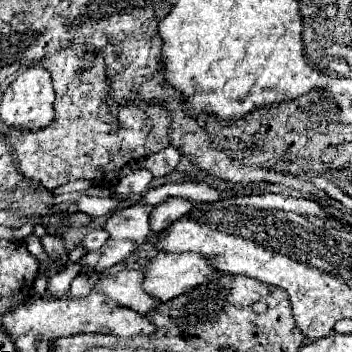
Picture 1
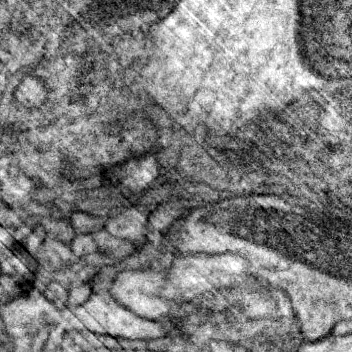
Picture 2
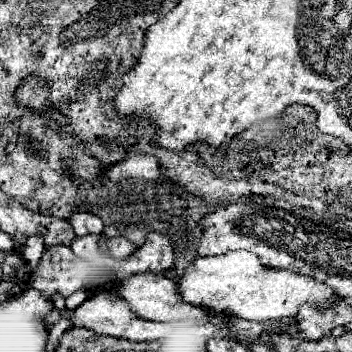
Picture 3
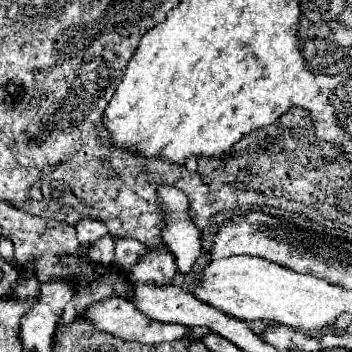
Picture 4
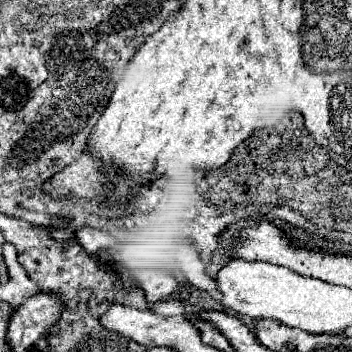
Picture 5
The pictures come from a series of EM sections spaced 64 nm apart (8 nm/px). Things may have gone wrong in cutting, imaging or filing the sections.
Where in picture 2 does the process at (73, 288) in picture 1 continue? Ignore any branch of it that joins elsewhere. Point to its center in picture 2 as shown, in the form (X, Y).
(81, 294)

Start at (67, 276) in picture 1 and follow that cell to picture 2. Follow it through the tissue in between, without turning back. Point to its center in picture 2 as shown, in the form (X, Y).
(58, 294)

